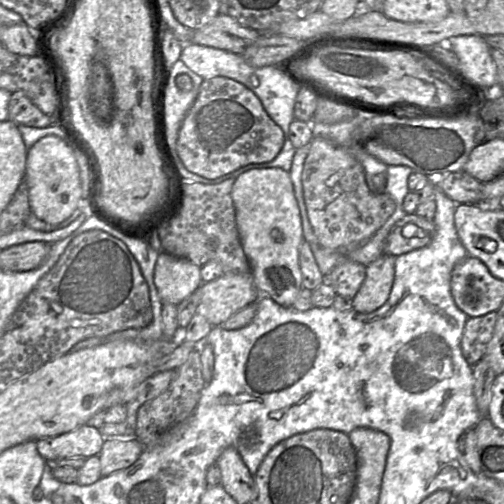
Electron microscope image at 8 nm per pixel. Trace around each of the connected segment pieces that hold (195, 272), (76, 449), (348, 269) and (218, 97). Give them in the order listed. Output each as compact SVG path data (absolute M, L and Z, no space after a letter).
M160 252L154 270L154 283L163 305L178 305L194 293L203 283L200 269L185 258Z
M86 424L73 431L36 441L40 455L47 460L99 455L104 437L99 429Z
M347 260L335 266L324 281L329 284L337 295L351 300L359 290L366 276L366 266Z
M218 76L202 82L197 98L180 127L176 150L190 172L215 179L248 164L273 160L280 152L283 141L281 128L269 117L259 98L243 84Z

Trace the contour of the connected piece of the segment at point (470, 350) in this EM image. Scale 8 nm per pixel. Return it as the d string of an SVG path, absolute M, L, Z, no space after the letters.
M497 312L467 319L461 339L461 350L467 363L474 366L485 353L492 338Z

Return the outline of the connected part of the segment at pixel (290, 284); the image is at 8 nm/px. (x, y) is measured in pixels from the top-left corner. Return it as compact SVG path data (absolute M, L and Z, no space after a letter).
M276 167L247 170L235 179L231 196L239 238L257 290L292 308L302 288L299 247L304 238L290 173Z

